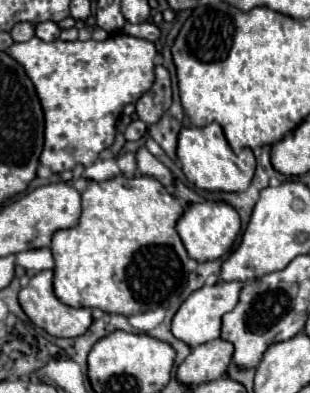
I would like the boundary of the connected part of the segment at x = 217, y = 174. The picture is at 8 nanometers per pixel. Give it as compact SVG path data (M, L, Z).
M209 123L205 127L183 127L179 131L177 157L181 161L185 177L205 191L245 191L255 173L253 153L247 149L241 157L235 155L219 123Z

